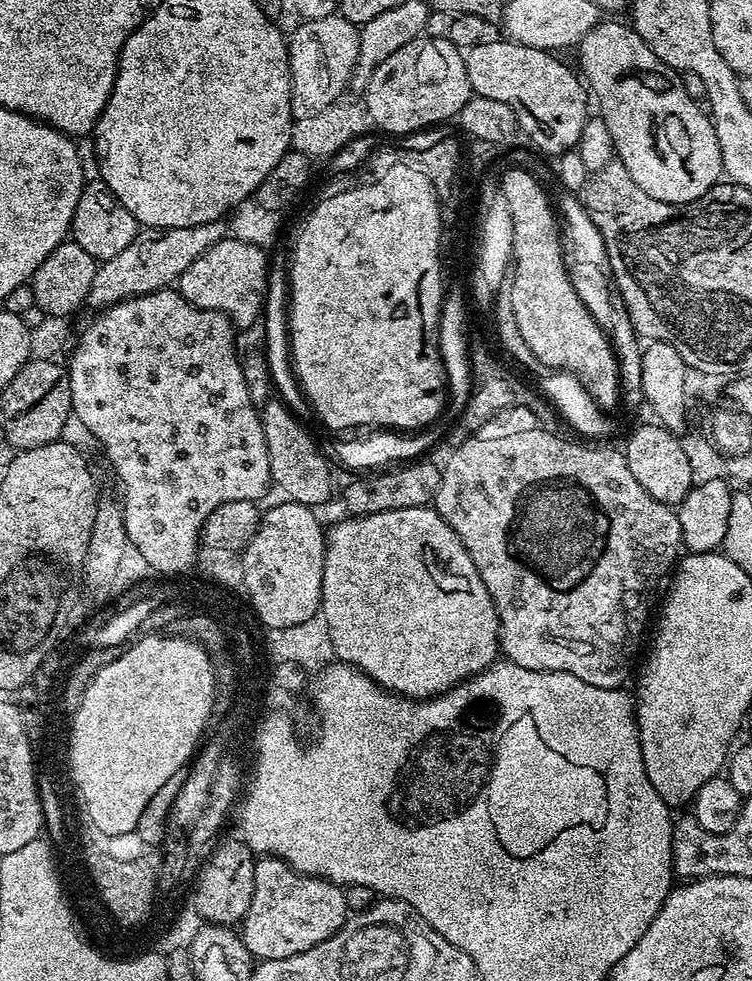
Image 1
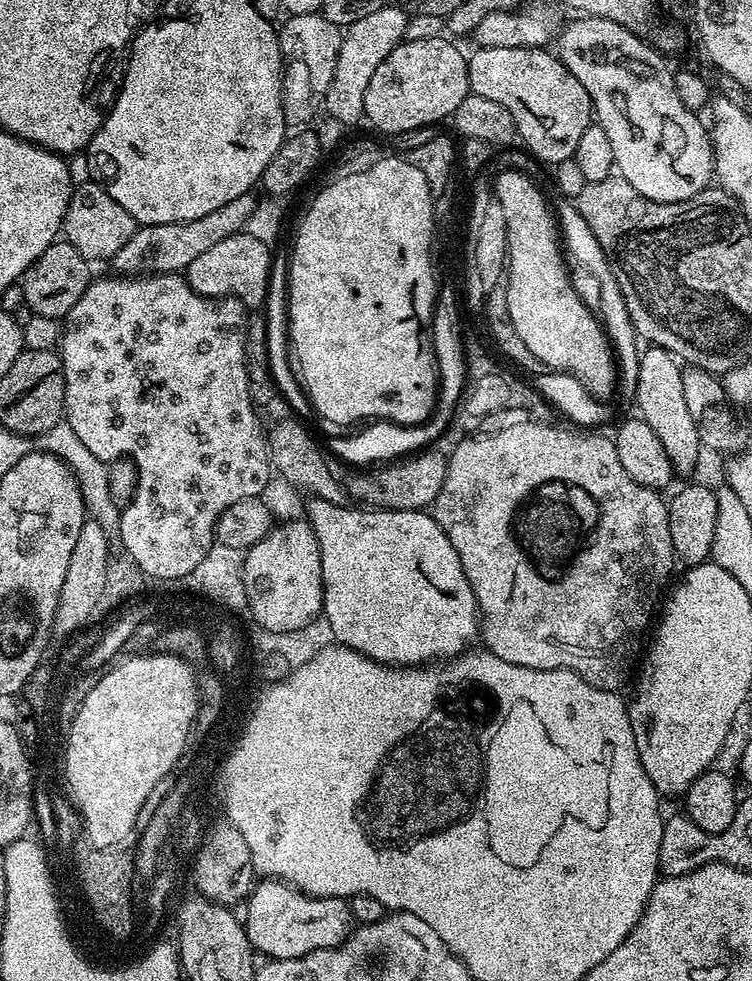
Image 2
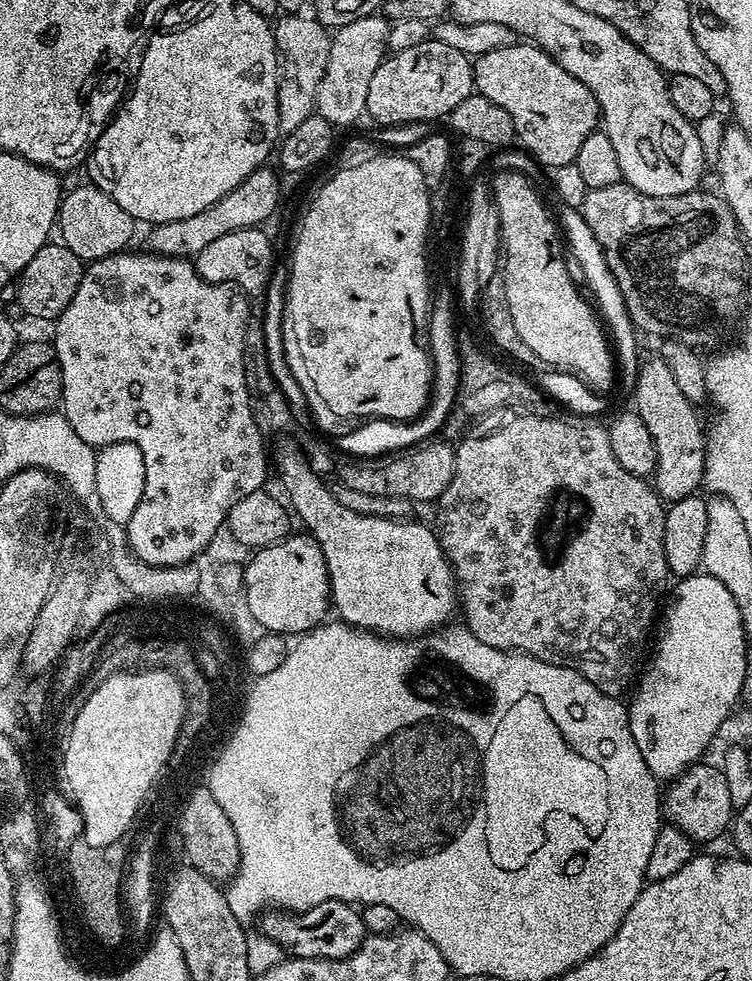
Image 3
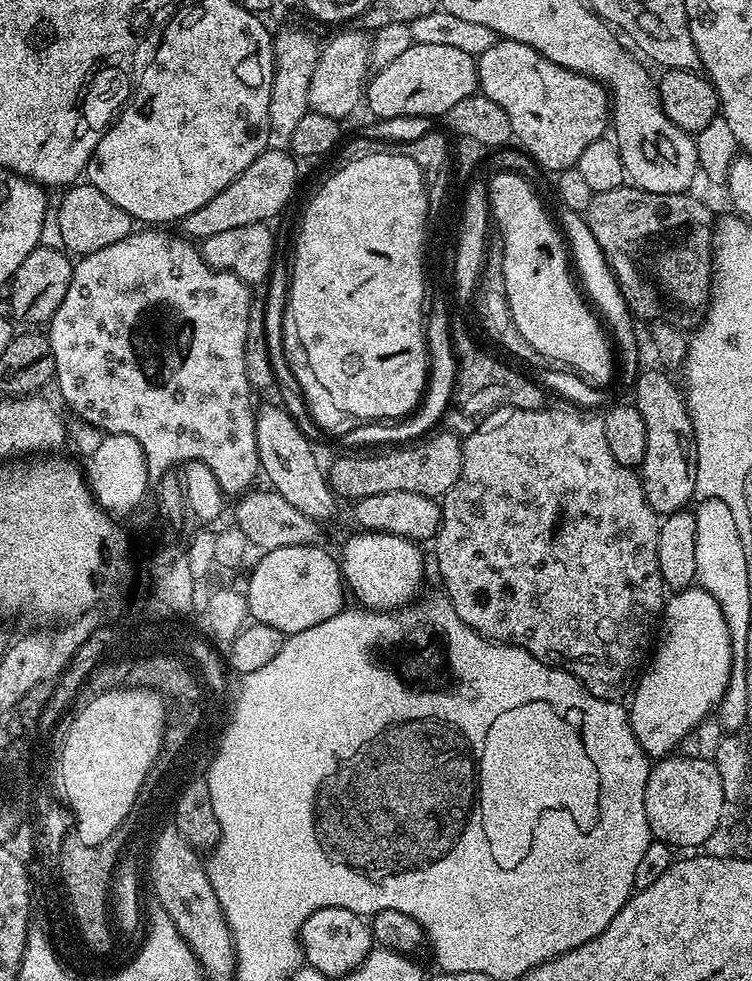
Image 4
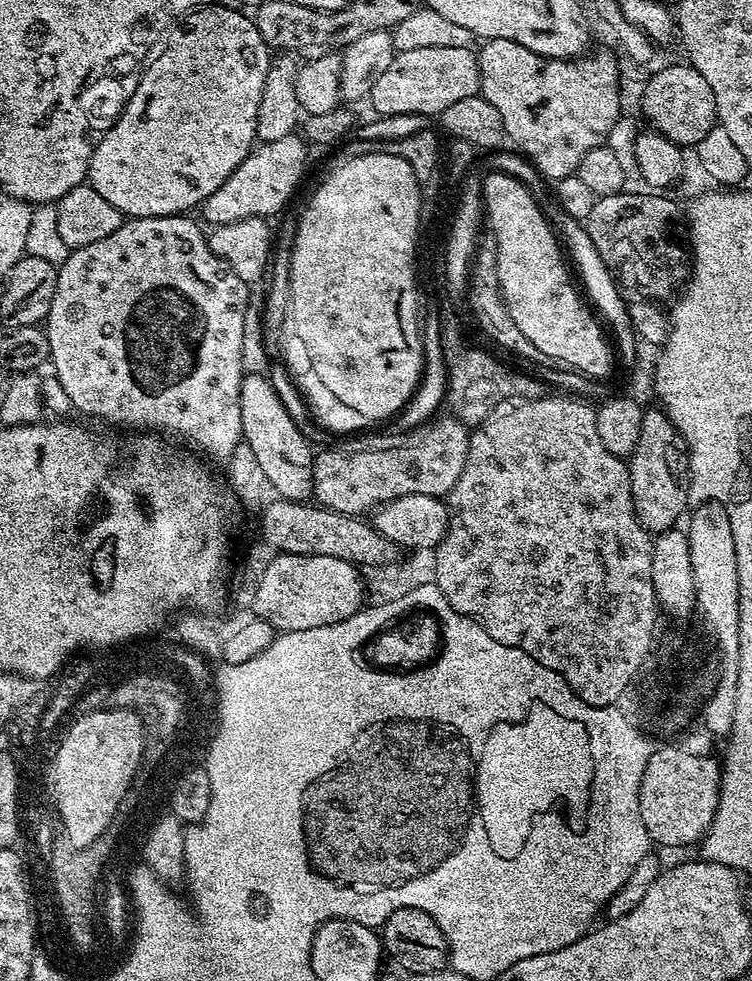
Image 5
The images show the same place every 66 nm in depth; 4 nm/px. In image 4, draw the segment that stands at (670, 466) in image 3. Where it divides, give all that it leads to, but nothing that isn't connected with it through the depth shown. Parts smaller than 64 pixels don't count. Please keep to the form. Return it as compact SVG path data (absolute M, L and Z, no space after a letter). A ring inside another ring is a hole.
M645 367L634 381L634 403L638 414L642 414L642 422L646 422L646 454L638 475L646 502L656 513L667 514L687 509L696 496L696 435L677 381L675 384L667 371L653 367Z

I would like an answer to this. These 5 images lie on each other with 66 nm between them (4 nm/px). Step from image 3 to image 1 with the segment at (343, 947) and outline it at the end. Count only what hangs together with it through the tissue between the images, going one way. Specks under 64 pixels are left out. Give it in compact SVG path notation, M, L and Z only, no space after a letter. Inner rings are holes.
M260 858L254 874L254 898L250 898L250 910L242 921L244 945L257 961L290 958L290 954L302 954L302 950L326 942L349 915L341 885L295 872L282 859Z

